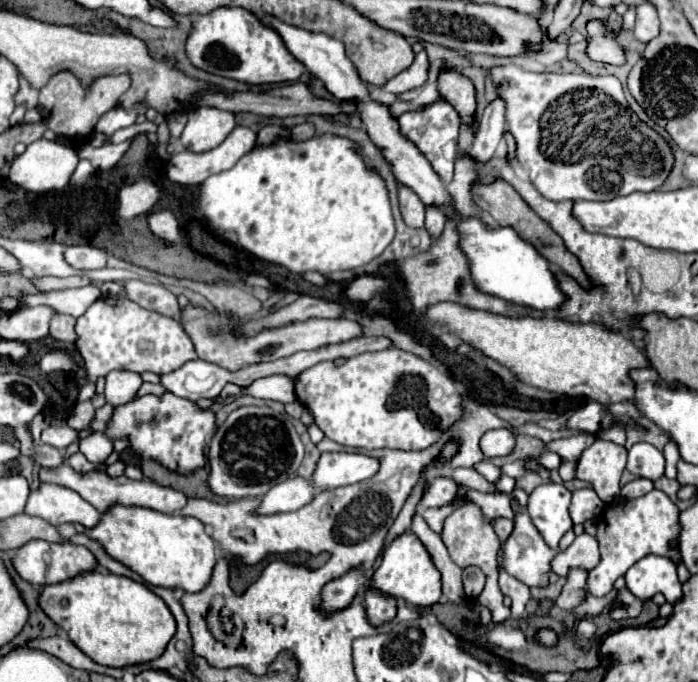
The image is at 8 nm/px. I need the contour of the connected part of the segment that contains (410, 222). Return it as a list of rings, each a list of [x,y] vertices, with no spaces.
[[[397,184],[397,196],[399,196],[399,208],[405,224],[411,228],[421,228],[425,216],[425,204],[421,202],[421,198],[403,184]]]

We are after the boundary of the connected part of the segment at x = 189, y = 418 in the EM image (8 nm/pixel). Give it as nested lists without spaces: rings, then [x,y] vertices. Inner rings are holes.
[[[171,392],[161,396],[145,394],[137,396],[127,404],[115,406],[107,422],[105,436],[109,440],[129,440],[129,448],[141,458],[155,460],[171,472],[193,474],[199,468],[205,468],[205,448],[217,432],[217,416],[209,408],[199,408],[193,400],[183,400]]]

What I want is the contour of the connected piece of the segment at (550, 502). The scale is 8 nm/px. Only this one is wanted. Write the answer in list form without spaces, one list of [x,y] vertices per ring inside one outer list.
[[[541,484],[529,494],[527,514],[531,516],[535,528],[541,532],[547,546],[557,550],[559,540],[565,532],[573,528],[569,516],[571,492],[563,484]]]

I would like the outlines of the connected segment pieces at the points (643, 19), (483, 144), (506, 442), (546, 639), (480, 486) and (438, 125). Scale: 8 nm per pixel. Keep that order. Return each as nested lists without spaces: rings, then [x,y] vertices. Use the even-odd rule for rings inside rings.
[[[649,2],[637,6],[637,20],[635,20],[635,36],[641,42],[649,42],[659,34],[659,16],[657,8]]]
[[[497,96],[481,116],[481,124],[475,142],[469,150],[469,158],[473,158],[479,164],[489,162],[495,156],[503,132],[505,132],[505,102]]]
[[[499,428],[499,430],[489,430],[481,438],[481,450],[485,458],[495,458],[495,456],[509,456],[515,448],[515,434],[511,430]]]
[[[539,628],[537,634],[535,634],[535,642],[541,644],[541,646],[555,646],[557,640],[559,640],[559,636],[551,628]]]
[[[457,468],[457,470],[453,472],[453,476],[451,476],[451,478],[453,478],[453,480],[457,480],[459,484],[467,486],[467,488],[477,490],[477,492],[499,494],[497,486],[495,486],[495,484],[491,484],[491,482],[487,482],[487,480],[485,480],[477,470],[473,470],[473,468]]]
[[[439,98],[431,104],[427,104],[419,112],[401,114],[399,126],[401,126],[401,132],[409,140],[413,140],[417,144],[417,148],[425,154],[425,158],[431,162],[431,166],[439,174],[439,178],[445,184],[449,184],[453,178],[453,164],[457,158],[457,136],[459,136],[459,128],[461,128],[461,120],[459,120],[459,114],[455,112],[455,108],[451,108],[451,104],[447,104],[447,100]]]

